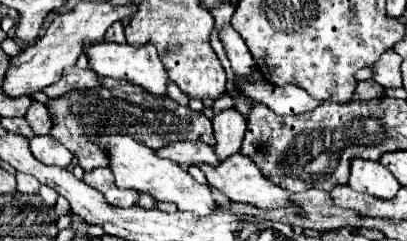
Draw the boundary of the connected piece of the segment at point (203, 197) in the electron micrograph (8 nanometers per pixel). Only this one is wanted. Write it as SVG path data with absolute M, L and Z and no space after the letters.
M109 135L109 137L95 137L95 143L103 145L109 151L109 167L115 175L115 183L123 189L135 189L139 193L149 193L157 201L169 201L175 203L179 211L191 211L195 215L209 215L217 201L213 199L213 189L209 185L197 183L187 171L183 171L177 163L171 159L157 157L155 151L149 147L137 143L135 139L127 135Z

